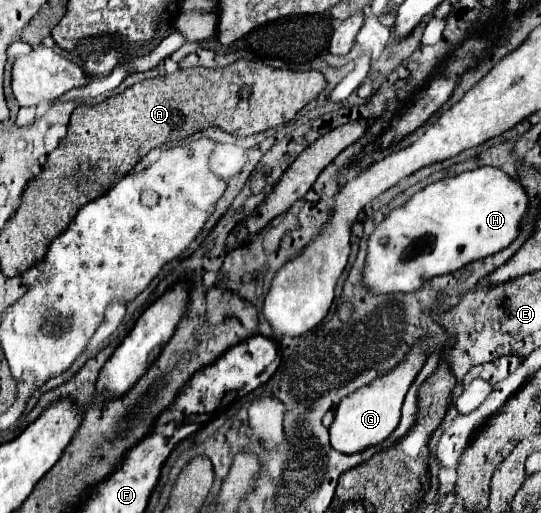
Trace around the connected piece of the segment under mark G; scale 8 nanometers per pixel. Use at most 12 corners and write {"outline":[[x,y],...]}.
{"outline":[[410,354],[338,404],[330,444],[354,454],[386,440],[420,372]]}

